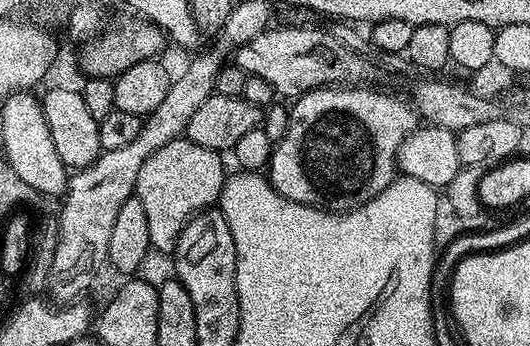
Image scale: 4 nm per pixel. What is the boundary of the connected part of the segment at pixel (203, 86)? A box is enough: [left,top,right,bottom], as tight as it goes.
[46,51,225,305]

